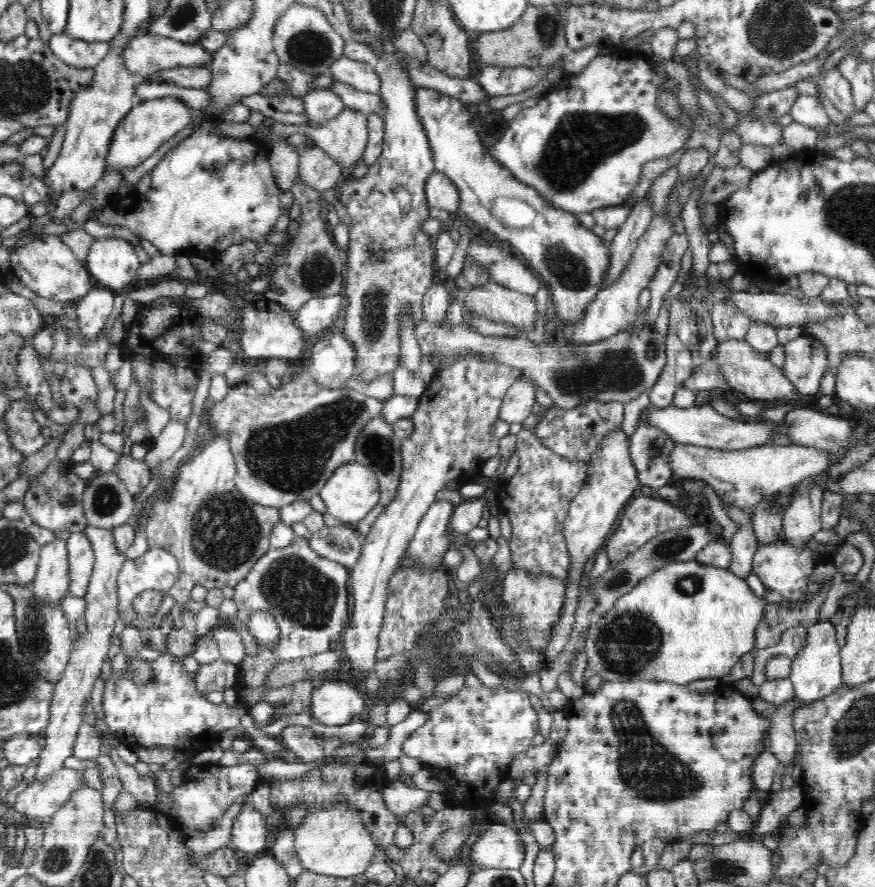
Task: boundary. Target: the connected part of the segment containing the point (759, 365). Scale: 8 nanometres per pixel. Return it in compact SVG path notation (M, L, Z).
M728 338L724 342L719 342L714 356L717 357L716 363L718 363L718 369L720 369L720 375L728 381L728 385L732 389L744 393L746 397L753 401L764 400L765 402L772 402L772 400L779 400L779 402L785 404L800 403L808 398L808 395L798 391L792 385L792 382L782 373L780 367L776 367L770 362L767 354L756 351L745 340Z

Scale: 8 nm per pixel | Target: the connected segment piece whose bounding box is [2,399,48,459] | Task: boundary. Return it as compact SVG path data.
M24 399L13 401L12 406L2 414L6 423L6 435L16 451L22 453L24 459L38 452L47 442L40 433L42 426L34 420L32 404Z

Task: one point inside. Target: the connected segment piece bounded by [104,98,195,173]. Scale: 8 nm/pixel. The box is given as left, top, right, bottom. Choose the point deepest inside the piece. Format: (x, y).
(150, 124)

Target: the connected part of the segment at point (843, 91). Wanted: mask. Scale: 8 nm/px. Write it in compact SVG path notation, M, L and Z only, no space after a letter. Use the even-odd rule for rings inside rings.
M838 66L818 77L819 91L824 93L834 107L846 118L853 116L858 109L854 107L854 98L849 81L841 76Z

